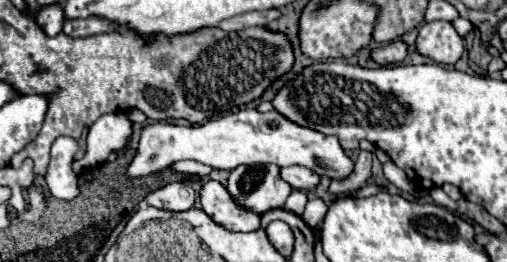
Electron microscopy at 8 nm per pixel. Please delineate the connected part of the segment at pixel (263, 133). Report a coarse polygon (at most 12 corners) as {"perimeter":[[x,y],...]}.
{"perimeter":[[234,107],[198,127],[142,129],[126,175],[180,159],[232,171],[300,165],[344,181],[336,135]]}

